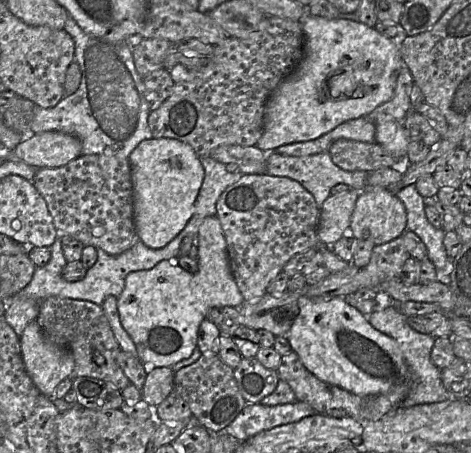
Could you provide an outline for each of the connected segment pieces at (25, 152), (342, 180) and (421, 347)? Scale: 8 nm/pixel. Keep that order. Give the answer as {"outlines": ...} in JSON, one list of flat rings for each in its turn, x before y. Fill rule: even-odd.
{"outlines":[[[45,131,29,133,10,153,39,168,57,168,82,155,82,144,76,136,59,132]],[[328,152,318,153,309,156,288,156,276,153,269,153,266,174,271,176,288,177,299,182,315,198,320,208,324,201,331,195,331,189,339,184,345,184,351,189,361,192,367,186,368,173,365,171,346,171,338,167,331,159]],[[394,304,368,316,369,323,376,330,393,338,398,343,412,373,411,388,404,398,401,407,437,403,452,399,442,383,441,370,431,360,431,351,436,339,431,335,422,334,413,330,409,326,407,319,408,317,401,314]]]}

